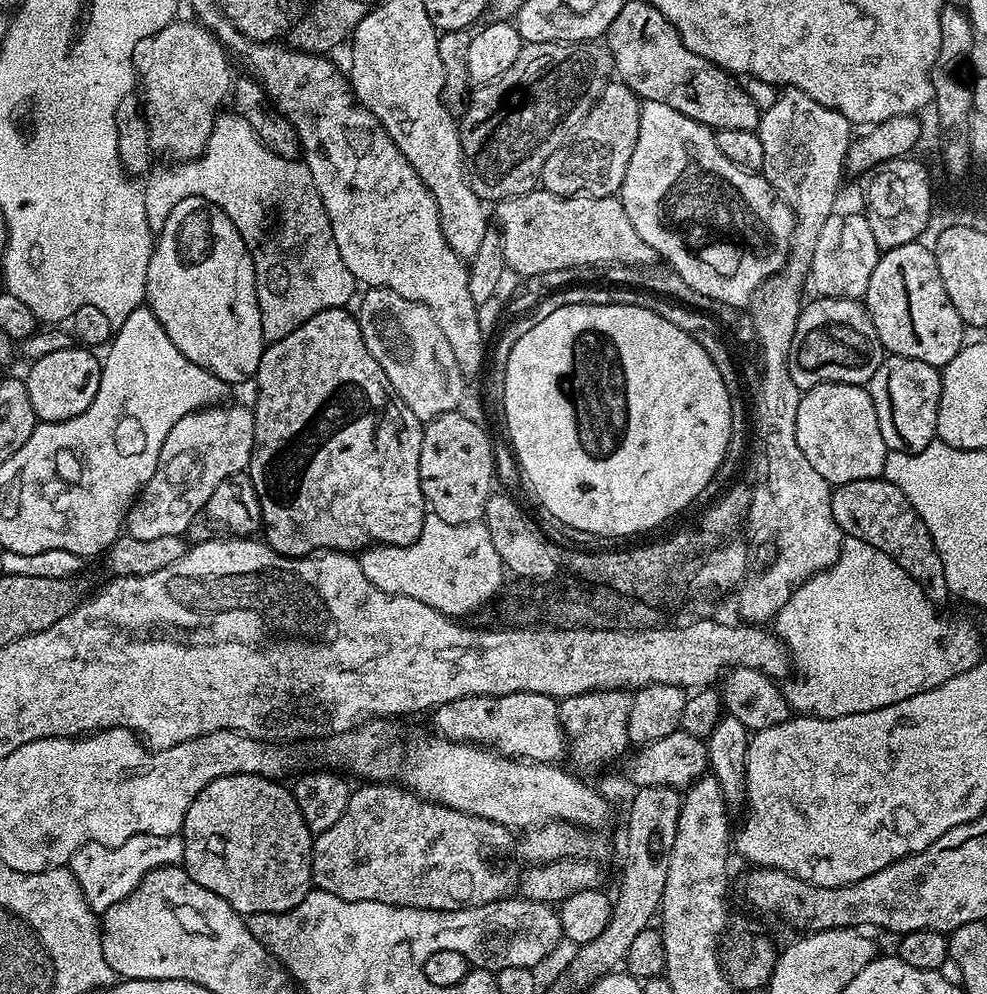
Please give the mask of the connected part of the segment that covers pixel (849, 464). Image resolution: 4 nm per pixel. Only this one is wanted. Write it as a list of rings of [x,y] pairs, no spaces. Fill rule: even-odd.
[[[819,384],[807,389],[798,402],[794,430],[806,462],[810,462],[828,484],[839,486],[883,477],[890,449],[882,438],[878,414],[874,414],[874,402],[865,385]]]

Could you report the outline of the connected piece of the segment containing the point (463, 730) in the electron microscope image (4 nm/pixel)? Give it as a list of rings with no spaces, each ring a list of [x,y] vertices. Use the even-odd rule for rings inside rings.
[[[533,692],[501,696],[463,696],[439,705],[431,713],[437,733],[446,740],[478,744],[501,756],[537,764],[556,764],[566,756],[564,725],[560,723],[560,705],[553,697]]]

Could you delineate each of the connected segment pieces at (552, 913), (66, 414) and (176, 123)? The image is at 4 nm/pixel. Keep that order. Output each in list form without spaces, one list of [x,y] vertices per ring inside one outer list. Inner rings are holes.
[[[507,896],[482,906],[452,911],[420,908],[420,936],[436,932],[438,950],[458,950],[469,960],[475,956],[498,956],[497,967],[522,966],[535,969],[563,939],[559,913],[553,905],[521,896]]]
[[[73,346],[66,350],[54,350],[54,354],[46,354],[42,358],[31,361],[29,368],[32,369],[29,370],[28,376],[26,375],[26,383],[30,394],[30,406],[34,406],[37,421],[53,424],[69,420],[75,416],[81,416],[86,410],[86,406],[90,406],[90,402],[94,402],[94,394],[98,394],[100,385],[102,360],[99,355],[95,356],[92,352],[95,351],[84,346]]]
[[[180,18],[167,24],[162,30],[158,30],[158,34],[138,42],[132,55],[139,87],[144,87],[142,111],[150,130],[152,151],[156,154],[165,152],[167,159],[172,162],[192,160],[204,152],[216,117],[222,108],[220,103],[226,100],[234,83],[232,68],[228,65],[230,56],[224,45],[203,24],[189,20]]]

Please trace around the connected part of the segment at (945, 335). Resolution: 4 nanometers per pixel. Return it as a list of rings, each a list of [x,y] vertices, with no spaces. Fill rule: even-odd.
[[[924,242],[887,249],[874,266],[862,303],[874,322],[874,330],[878,330],[885,353],[914,358],[942,370],[966,343],[966,325],[954,310],[946,286],[942,286],[935,251]]]

